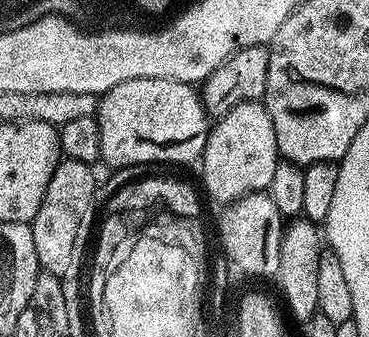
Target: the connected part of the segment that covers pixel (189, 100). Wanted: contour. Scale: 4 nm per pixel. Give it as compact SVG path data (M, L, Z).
M130 79L113 85L98 100L97 122L99 157L111 167L196 162L205 149L209 130L200 92L176 79Z

